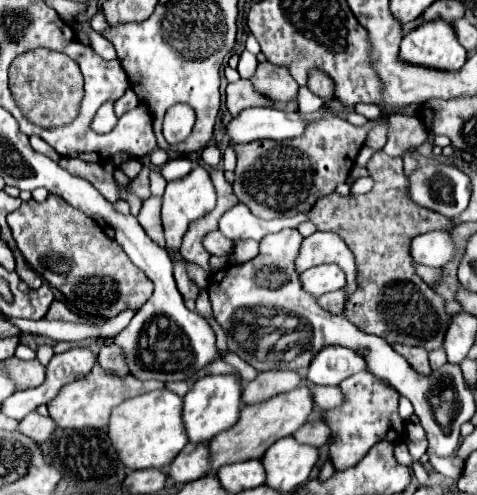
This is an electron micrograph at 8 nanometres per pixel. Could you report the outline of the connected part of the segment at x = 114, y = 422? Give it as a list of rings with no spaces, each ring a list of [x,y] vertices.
[[[162,388],[122,402],[112,410],[108,422],[108,436],[126,468],[168,468],[176,454],[190,442],[184,432],[182,398],[168,388]]]

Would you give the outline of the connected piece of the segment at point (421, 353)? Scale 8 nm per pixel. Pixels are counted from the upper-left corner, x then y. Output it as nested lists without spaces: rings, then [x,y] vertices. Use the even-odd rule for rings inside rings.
[[[396,344],[392,346],[400,356],[404,356],[408,360],[408,364],[424,374],[424,376],[432,376],[432,368],[426,364],[426,350],[424,348],[412,348],[412,346],[402,346],[402,344]]]

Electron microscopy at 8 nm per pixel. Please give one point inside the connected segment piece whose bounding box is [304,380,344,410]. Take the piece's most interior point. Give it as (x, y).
(327, 397)

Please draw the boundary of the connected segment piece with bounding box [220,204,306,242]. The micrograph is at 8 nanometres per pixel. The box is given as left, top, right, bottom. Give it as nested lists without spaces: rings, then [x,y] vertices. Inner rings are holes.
[[[236,204],[220,218],[220,232],[230,240],[262,240],[266,234],[280,232],[282,228],[296,228],[306,220],[306,214],[296,214],[294,218],[262,220],[256,218],[246,204]]]

